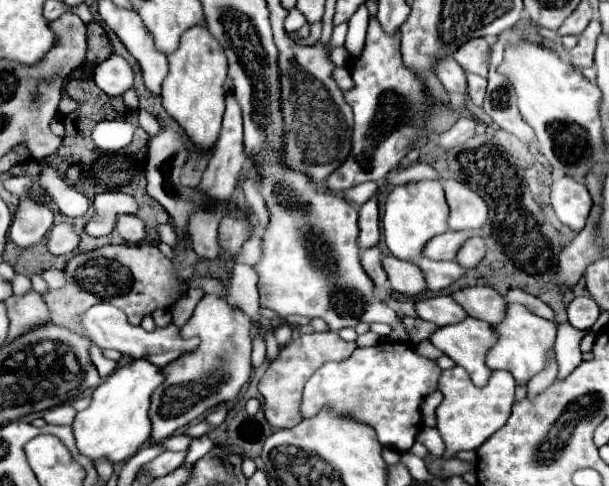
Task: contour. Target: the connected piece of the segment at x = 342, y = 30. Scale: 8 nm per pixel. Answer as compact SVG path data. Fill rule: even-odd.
M342 23L342 25L334 27L332 37L330 37L330 43L328 43L328 45L324 45L326 53L330 53L330 51L332 51L334 47L338 47L338 45L344 45L344 39L346 39L346 23Z

